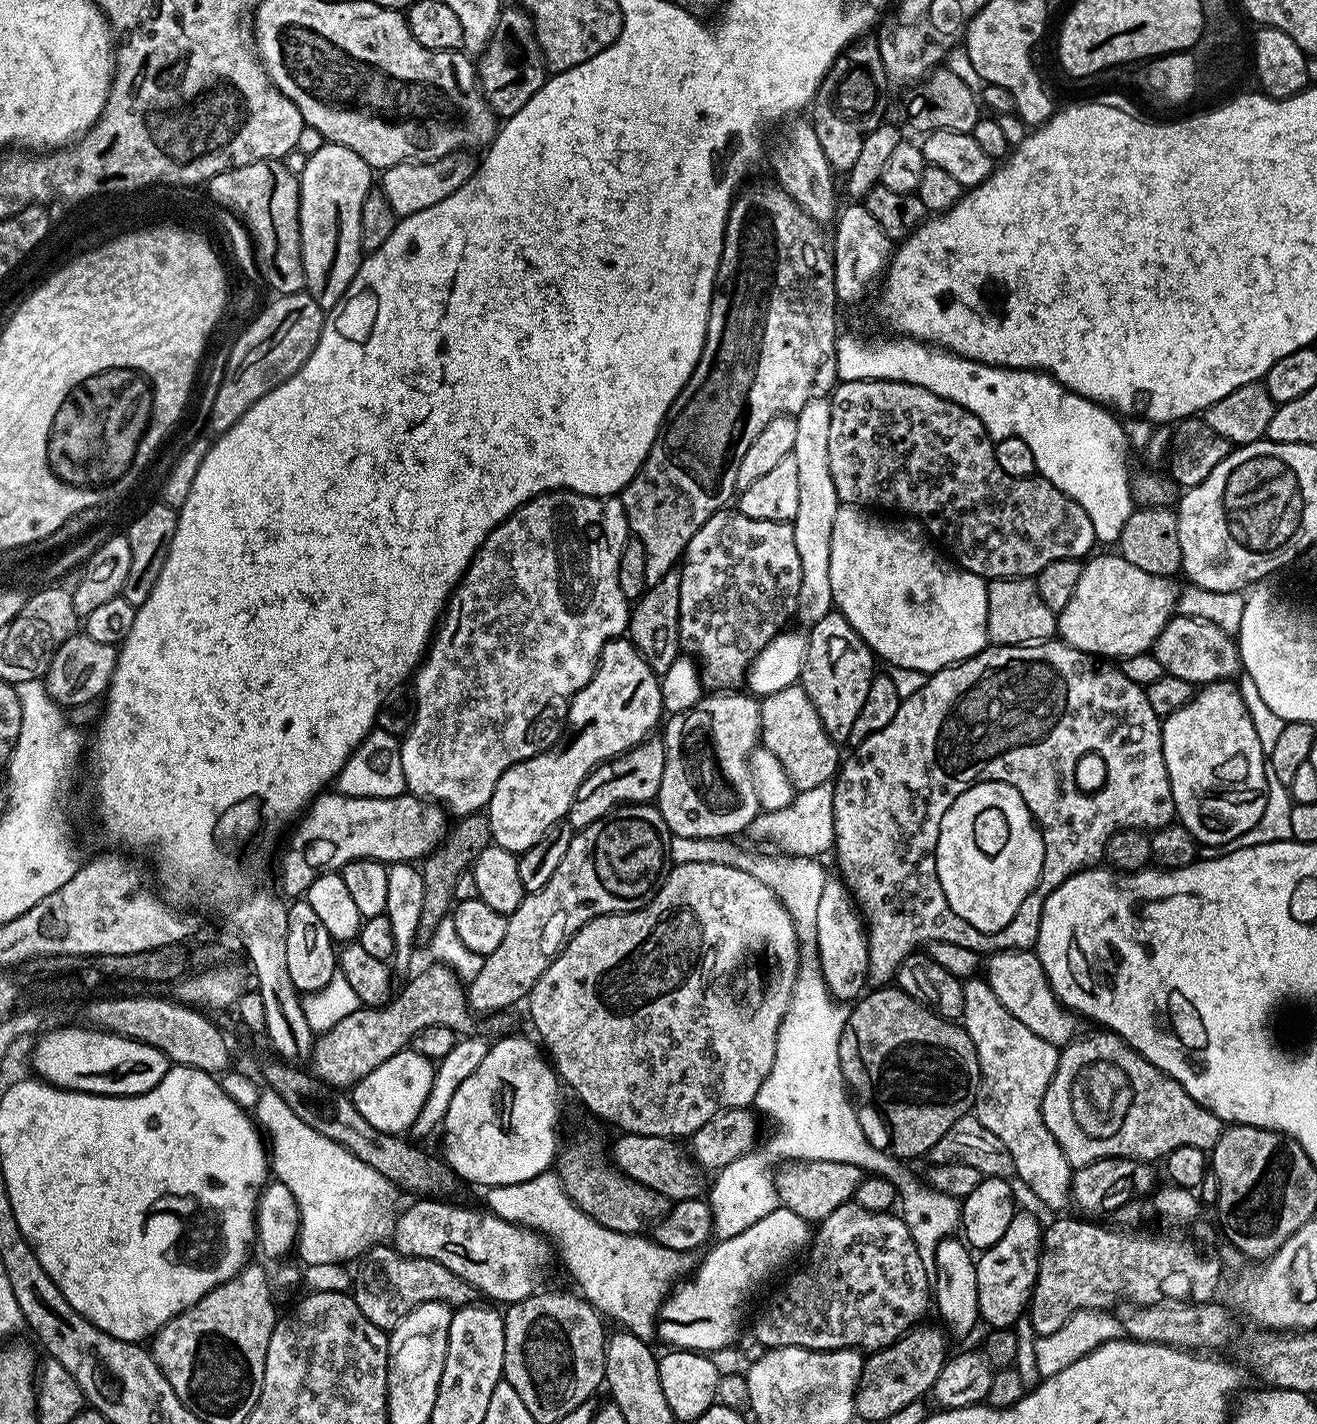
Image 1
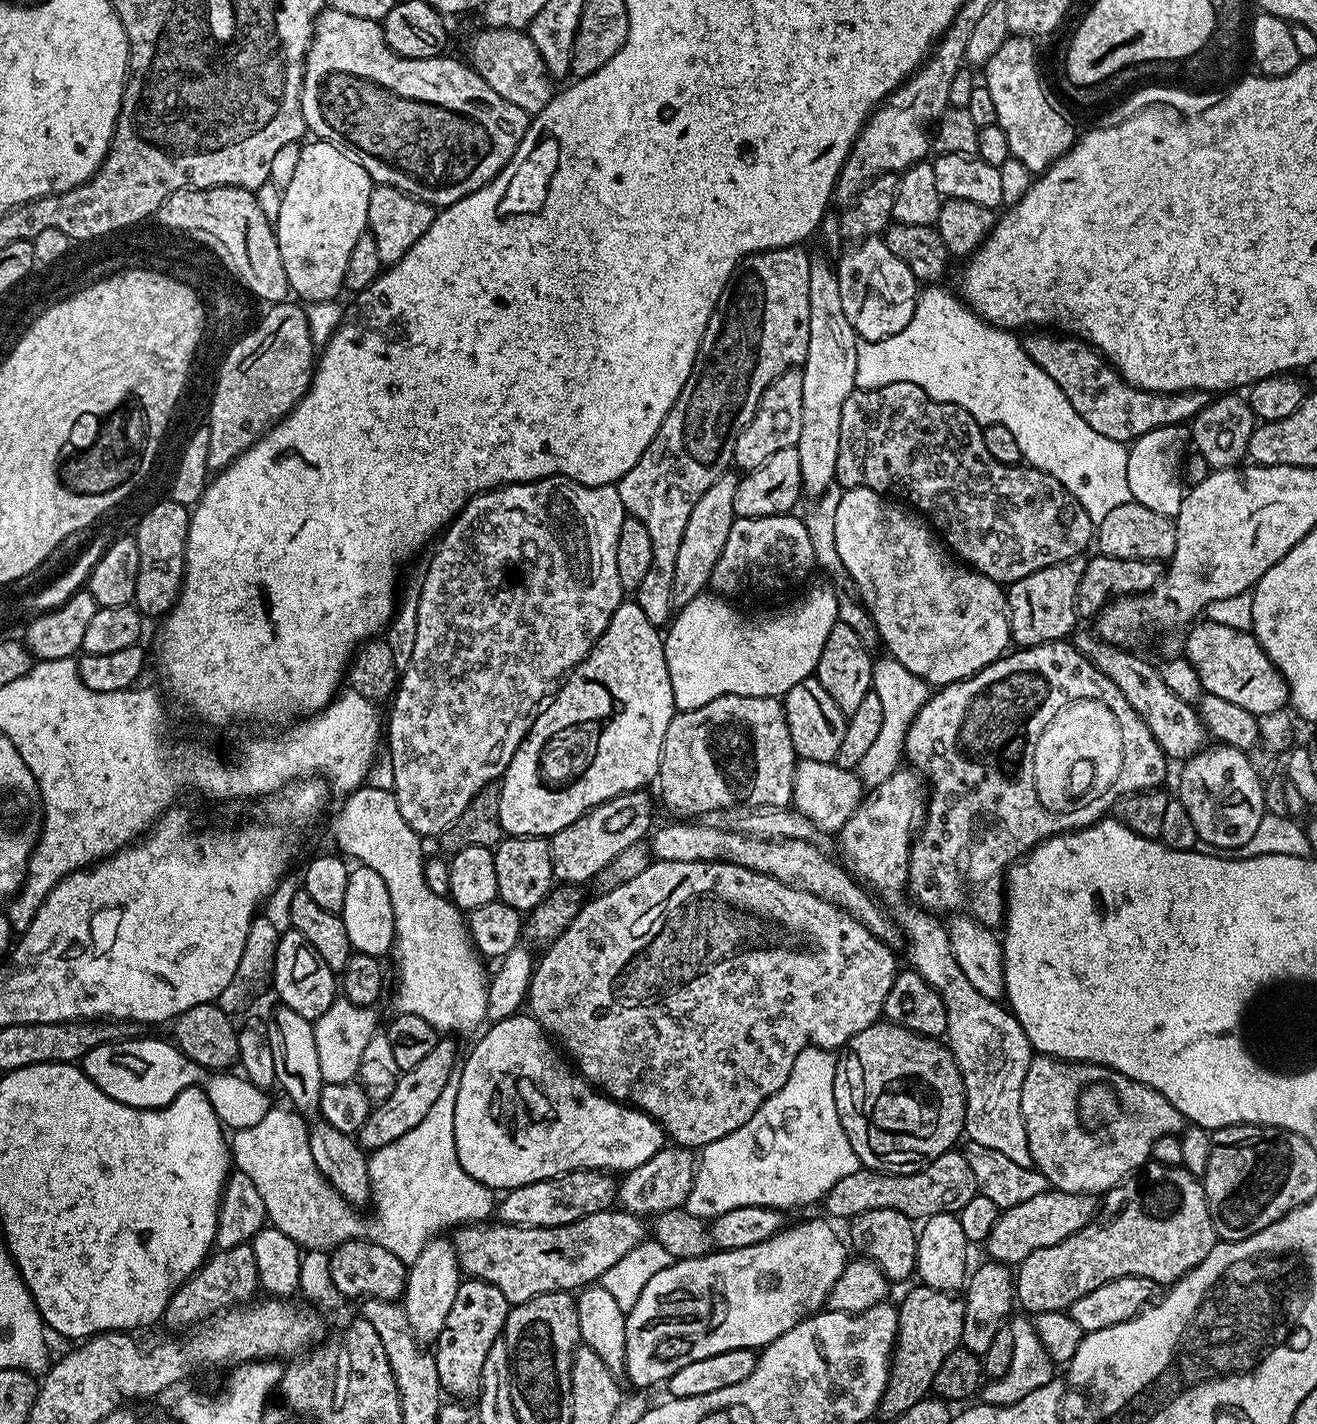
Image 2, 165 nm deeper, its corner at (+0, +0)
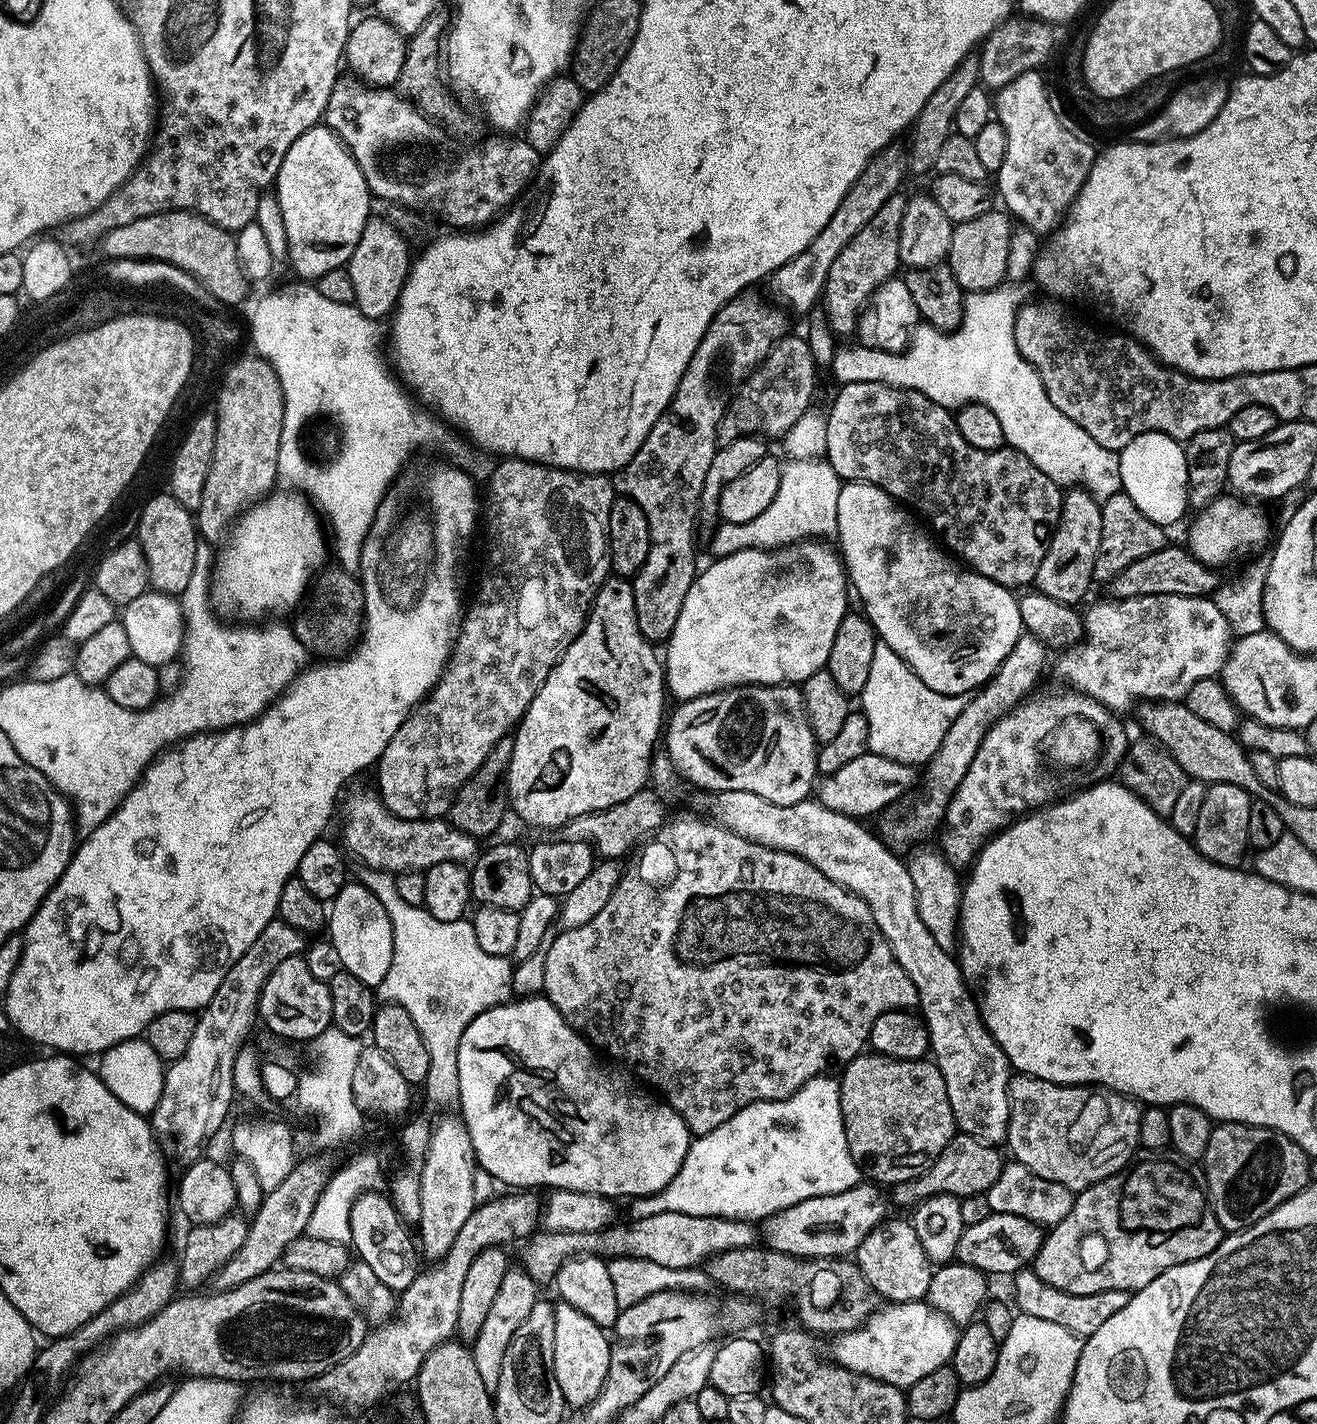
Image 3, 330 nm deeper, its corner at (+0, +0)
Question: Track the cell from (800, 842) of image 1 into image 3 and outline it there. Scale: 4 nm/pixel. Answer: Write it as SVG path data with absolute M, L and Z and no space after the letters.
M877 642L874 646L874 662L870 662L870 678L858 697L859 707L864 713L866 722L870 722L868 751L894 762L913 766L927 765L942 746L950 724L968 705L969 697L947 696L930 690L922 678L912 673L908 663L890 646Z

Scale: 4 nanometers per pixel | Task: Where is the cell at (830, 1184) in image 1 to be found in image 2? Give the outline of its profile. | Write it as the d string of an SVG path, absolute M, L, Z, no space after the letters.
M953 1150L934 1158L934 1162L914 1174L891 1176L888 1172L875 1172L873 1168L861 1166L854 1174L846 1174L846 1178L841 1178L829 1190L822 1207L829 1212L827 1215L833 1221L848 1222L866 1210L893 1208L898 1210L898 1214L906 1214L913 1222L923 1222L931 1216L947 1212L959 1214L964 1211L966 1202L977 1195L976 1179L974 1170L970 1170L970 1162L966 1162L963 1151Z

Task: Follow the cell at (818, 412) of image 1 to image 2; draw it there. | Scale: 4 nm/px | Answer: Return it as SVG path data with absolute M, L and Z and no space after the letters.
M813 255L810 259L810 346L802 365L802 434L796 443L798 459L802 462L803 491L807 495L809 492L812 498L821 496L836 479L842 406L846 406L846 398L850 398L850 394L857 391L857 343L854 326L850 326L850 318L846 318L846 310L842 307L842 290L838 290L838 274L833 261L828 261L824 256Z

